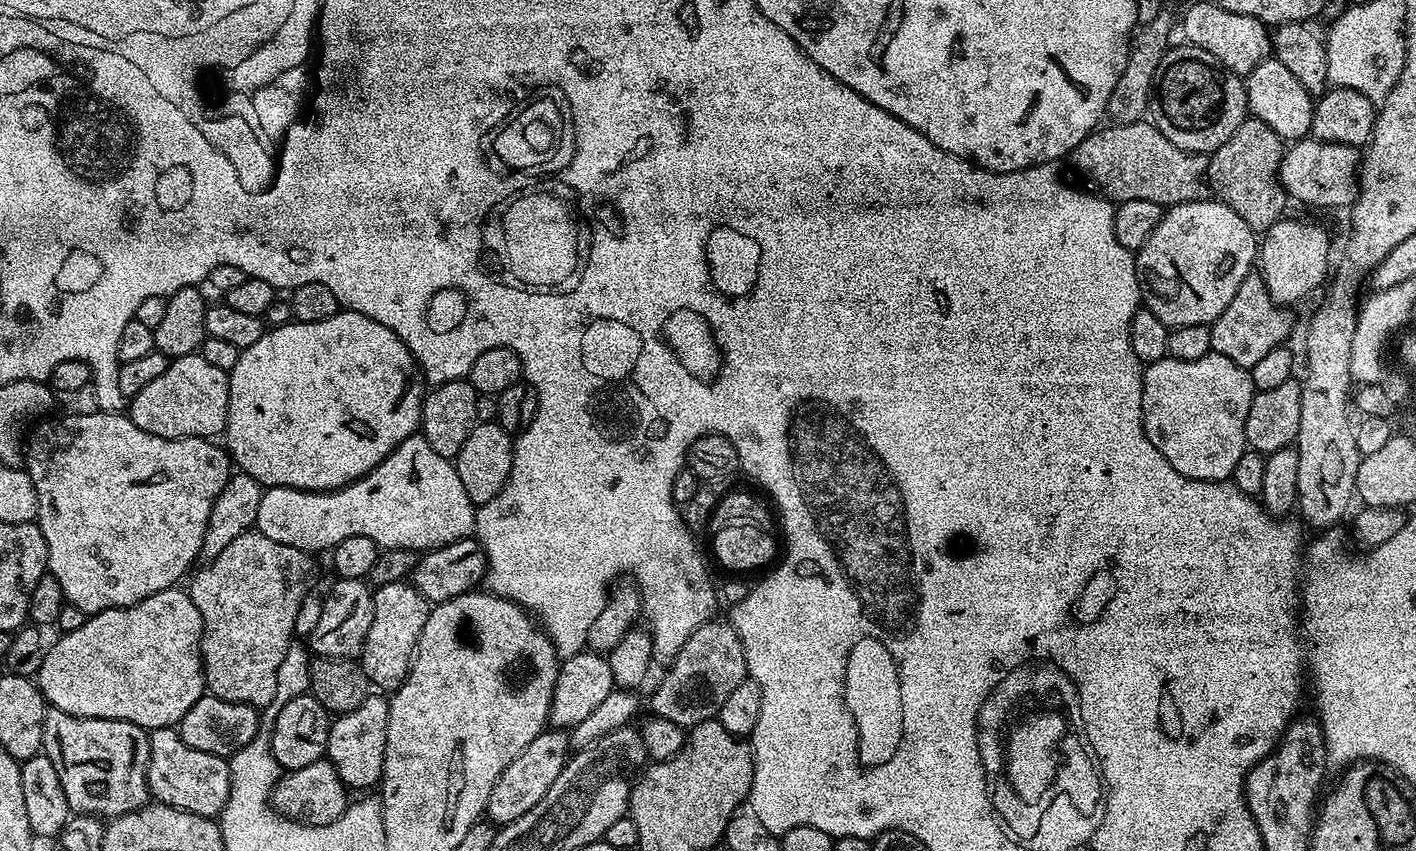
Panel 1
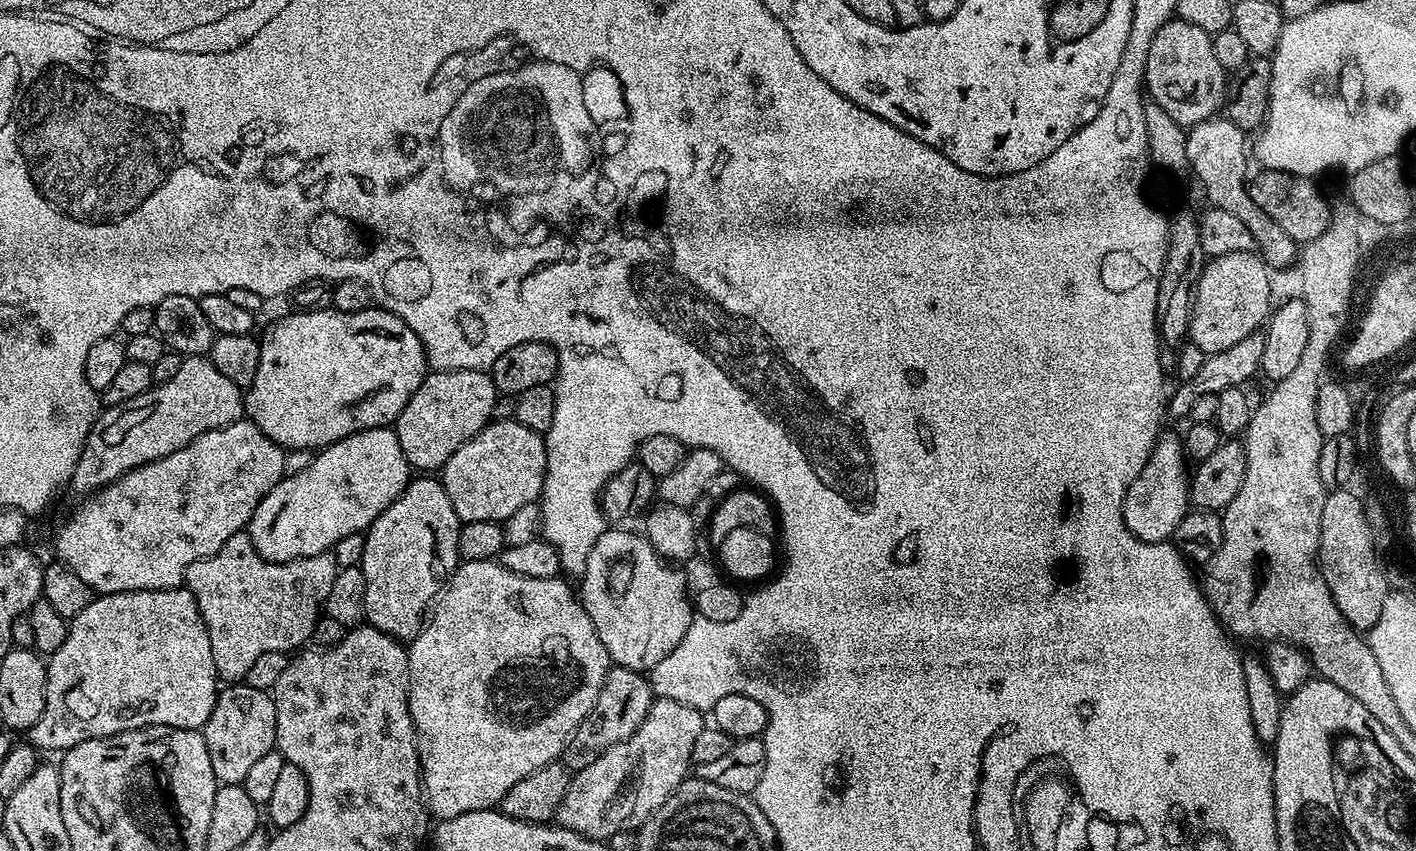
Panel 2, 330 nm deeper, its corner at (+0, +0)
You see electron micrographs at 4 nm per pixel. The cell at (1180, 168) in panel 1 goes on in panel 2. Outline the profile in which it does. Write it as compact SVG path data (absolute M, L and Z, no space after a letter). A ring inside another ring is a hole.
M1269 168L1257 173L1248 184L1250 198L1254 198L1258 210L1262 210L1262 214L1270 214L1270 218L1274 218L1274 222L1278 222L1278 226L1282 226L1282 230L1286 230L1286 234L1290 234L1290 238L1296 241L1297 245L1308 244L1327 230L1328 221L1332 218L1332 208L1327 198L1320 193L1313 177L1295 176Z

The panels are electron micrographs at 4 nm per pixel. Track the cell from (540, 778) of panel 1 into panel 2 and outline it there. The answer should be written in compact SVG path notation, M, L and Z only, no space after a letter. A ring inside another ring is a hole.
M609 667L602 690L590 710L590 714L578 726L578 730L568 739L568 746L564 749L562 757L563 763L567 765L573 773L578 773L590 762L597 758L602 758L610 746L618 746L618 742L626 742L638 726L646 718L650 710L654 693L649 677L642 672L635 672L629 668Z

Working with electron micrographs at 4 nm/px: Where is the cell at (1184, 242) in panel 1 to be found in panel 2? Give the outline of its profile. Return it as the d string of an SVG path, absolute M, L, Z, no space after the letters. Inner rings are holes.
M1255 251L1211 257L1205 263L1204 273L1200 275L1196 290L1192 293L1192 313L1188 323L1187 339L1194 346L1198 346L1198 350L1207 354L1218 350L1227 350L1229 346L1242 342L1242 338L1246 338L1251 332L1257 331L1267 321L1270 309L1274 304L1272 280L1268 275L1270 275L1268 265L1260 259Z

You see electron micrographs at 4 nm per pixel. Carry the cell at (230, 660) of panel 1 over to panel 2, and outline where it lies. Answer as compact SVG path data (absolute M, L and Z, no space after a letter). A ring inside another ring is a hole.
M247 531L234 534L234 538L230 538L226 546L222 546L222 550L218 550L213 556L207 556L191 564L184 575L184 584L195 598L200 617L203 618L208 631L210 654L214 658L217 677L224 682L243 681L246 670L254 666L261 654L291 653L307 645L312 639L316 621L322 615L324 599L330 594L330 586L334 586L337 571L338 565L331 551L298 558L285 564L263 560L256 553L252 537Z

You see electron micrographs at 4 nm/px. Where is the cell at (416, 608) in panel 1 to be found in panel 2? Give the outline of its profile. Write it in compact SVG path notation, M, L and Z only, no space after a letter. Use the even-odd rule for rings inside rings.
M428 474L417 476L420 476L417 480L416 477L409 479L403 494L394 502L390 502L390 506L386 506L386 510L382 510L382 514L378 514L378 518L374 518L374 522L364 532L364 549L358 565L366 578L365 621L371 627L382 630L401 642L416 639L416 635L426 623L426 613L430 605L437 599L442 585L461 563L458 534L462 522L450 502L450 494L446 494L439 479L431 480L428 477L431 475Z

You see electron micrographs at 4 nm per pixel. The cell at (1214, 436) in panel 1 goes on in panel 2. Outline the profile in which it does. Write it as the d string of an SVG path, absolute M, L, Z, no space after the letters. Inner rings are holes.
M1165 433L1161 435L1151 450L1146 466L1130 484L1123 498L1123 522L1128 530L1140 541L1151 544L1165 543L1178 528L1185 514L1190 510L1188 486L1190 474L1184 468L1186 463L1183 441L1177 436Z

